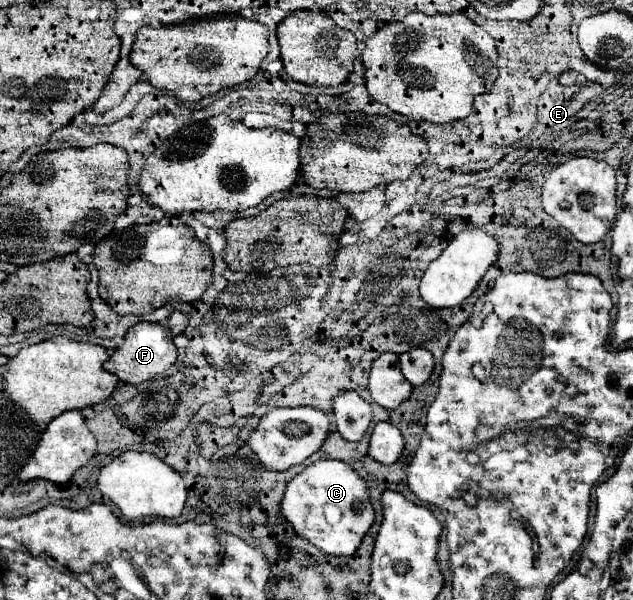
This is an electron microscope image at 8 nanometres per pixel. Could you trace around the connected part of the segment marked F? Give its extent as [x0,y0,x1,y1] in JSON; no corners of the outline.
[105,322,177,384]

